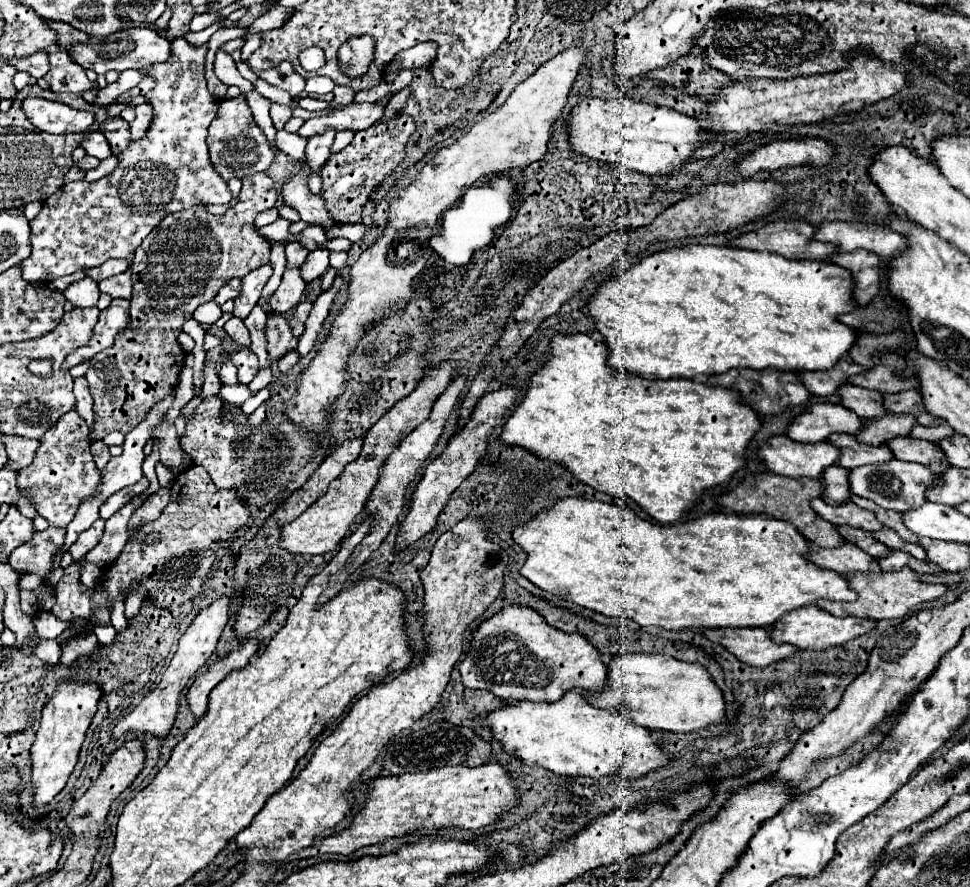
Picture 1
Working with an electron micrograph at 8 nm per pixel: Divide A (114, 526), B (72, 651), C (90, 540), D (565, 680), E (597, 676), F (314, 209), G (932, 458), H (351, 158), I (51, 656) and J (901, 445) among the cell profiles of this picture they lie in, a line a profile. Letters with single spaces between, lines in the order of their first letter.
A
B
C
D E
F
G J
H
I

